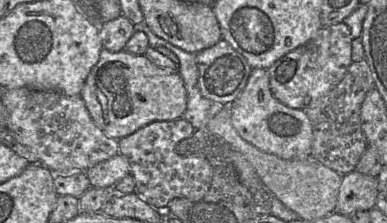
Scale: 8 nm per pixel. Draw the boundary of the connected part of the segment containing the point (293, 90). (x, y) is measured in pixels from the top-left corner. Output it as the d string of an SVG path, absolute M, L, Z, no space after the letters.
M345 22L322 27L310 40L275 61L268 69L273 96L295 109L306 109L332 90L345 76L352 60L352 34Z

